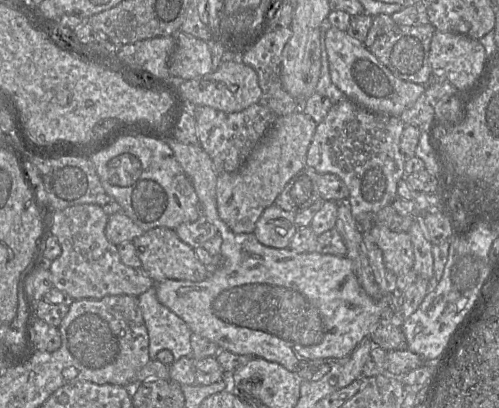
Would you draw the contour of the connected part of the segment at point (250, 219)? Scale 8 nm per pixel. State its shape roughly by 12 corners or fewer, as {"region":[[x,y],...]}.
{"region":[[279,116],[236,171],[218,173],[219,217],[253,233],[306,167],[317,123]]}

